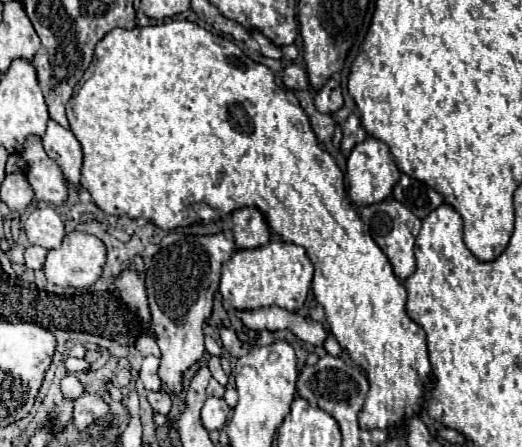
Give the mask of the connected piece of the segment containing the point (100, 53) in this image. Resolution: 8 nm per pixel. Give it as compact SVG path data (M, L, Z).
M171 21L171 23L163 23L163 25L135 27L135 29L113 29L111 33L107 33L103 37L103 41L97 43L95 53L93 53L93 61L91 61L89 69L83 73L81 81L77 83L75 95L67 103L67 119L69 119L73 135L77 137L77 141L83 147L81 185L91 193L95 205L99 205L99 209L103 209L105 213L111 213L117 217L119 215L145 217L161 229L175 229L175 227L187 227L187 225L195 225L195 223L213 223L213 221L219 221L225 215L233 213L235 209L255 207L265 215L265 221L271 227L271 231L275 231L283 241L297 243L297 245L305 247L311 263L315 265L315 277L313 277L311 289L313 289L315 299L325 309L329 331L339 341L339 345L349 351L351 359L365 369L369 385L371 385L367 399L365 399L365 407L361 409L361 415L359 415L359 425L363 429L375 429L375 427L377 429L385 429L385 427L395 429L405 417L419 413L419 407L423 403L425 383L431 377L425 331L405 311L407 291L405 291L403 281L393 275L389 259L377 247L377 243L371 239L369 231L363 231L363 221L355 213L351 201L347 199L341 169L337 167L335 159L325 149L319 147L317 137L311 129L309 117L301 109L297 97L293 95L293 91L289 91L289 89L285 91L285 89L277 87L271 69L267 69L261 63L251 61L233 41L213 35L191 21Z

